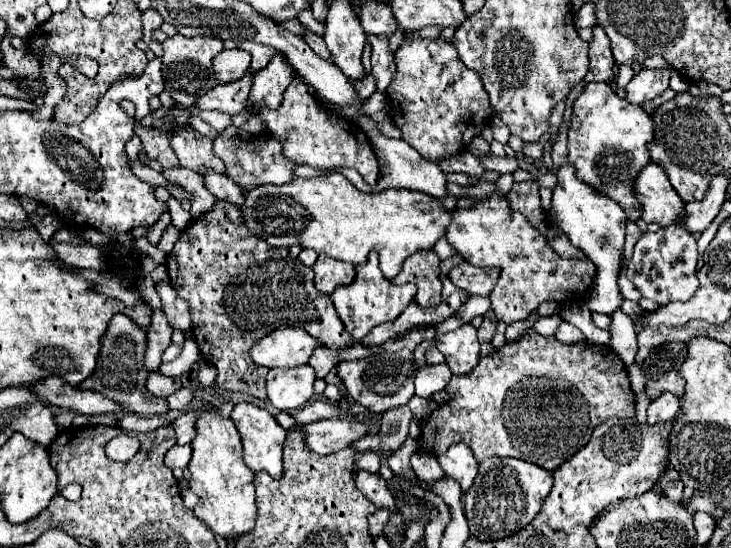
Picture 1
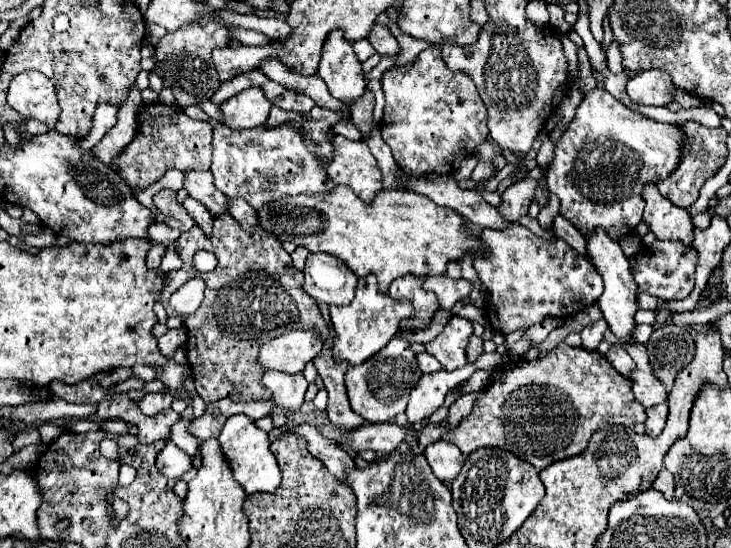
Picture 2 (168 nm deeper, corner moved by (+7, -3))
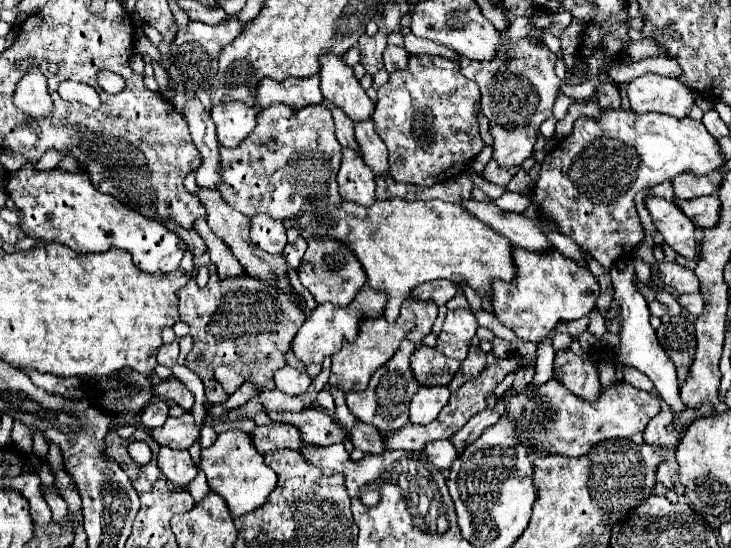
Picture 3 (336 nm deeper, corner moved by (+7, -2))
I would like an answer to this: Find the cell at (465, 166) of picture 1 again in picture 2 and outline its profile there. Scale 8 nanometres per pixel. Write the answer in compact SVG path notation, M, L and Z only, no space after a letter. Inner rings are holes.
M479 161L477 167L475 167L473 173L471 173L471 179L473 179L473 181L487 181L487 179L493 177L493 173L495 173L493 163L483 163L483 161Z

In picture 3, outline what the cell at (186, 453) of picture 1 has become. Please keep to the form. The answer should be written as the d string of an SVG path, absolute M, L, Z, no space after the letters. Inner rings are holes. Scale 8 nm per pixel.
M161 446L159 456L157 456L157 464L159 464L161 472L167 476L167 480L175 482L179 486L187 486L197 476L197 466L187 450L177 452L173 448Z

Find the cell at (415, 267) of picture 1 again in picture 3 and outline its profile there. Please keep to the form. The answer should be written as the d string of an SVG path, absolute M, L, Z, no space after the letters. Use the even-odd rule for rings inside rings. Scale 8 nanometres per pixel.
M407 298L407 302L403 302L403 306L401 306L401 316L397 322L415 324L413 332L409 332L407 338L419 346L423 342L423 338L431 332L435 318L437 318L437 306L433 302L411 302L411 298Z

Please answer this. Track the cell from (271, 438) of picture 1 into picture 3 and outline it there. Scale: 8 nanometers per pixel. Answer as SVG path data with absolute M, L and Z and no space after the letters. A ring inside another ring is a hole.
M241 430L221 432L213 446L201 450L199 466L205 472L211 490L227 502L227 508L233 518L239 518L259 508L277 486L277 474L269 466L265 466L263 456L255 450L251 442L251 436Z

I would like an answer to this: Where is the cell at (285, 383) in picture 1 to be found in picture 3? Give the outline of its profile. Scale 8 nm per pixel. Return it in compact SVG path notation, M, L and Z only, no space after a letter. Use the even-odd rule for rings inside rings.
M285 366L275 372L275 386L285 394L291 394L291 396L303 394L309 388L309 384L311 384L311 378L307 376L305 370L295 370L291 366Z

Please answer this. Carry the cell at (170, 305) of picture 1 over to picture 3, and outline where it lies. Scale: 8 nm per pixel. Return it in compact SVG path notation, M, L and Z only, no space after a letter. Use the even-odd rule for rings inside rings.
M177 340L171 342L171 344L163 344L159 348L159 352L157 352L157 362L163 364L163 366L167 366L167 368L175 366L177 358L179 358L179 344L177 344Z

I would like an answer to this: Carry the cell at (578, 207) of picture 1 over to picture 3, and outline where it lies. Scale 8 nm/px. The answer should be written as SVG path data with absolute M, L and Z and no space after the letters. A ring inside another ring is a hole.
M617 260L615 266L611 268L611 282L615 288L615 302L619 302L619 312L621 312L621 348L619 348L619 362L623 366L633 366L639 372L643 372L645 376L651 378L651 382L655 384L655 390L659 392L661 400L673 410L673 414L681 414L687 404L681 400L679 396L679 378L677 378L677 370L675 364L669 360L669 356L665 354L665 350L661 348L655 330L649 324L649 308L645 298L639 294L639 290L635 288L635 270L633 270L633 262L631 260Z

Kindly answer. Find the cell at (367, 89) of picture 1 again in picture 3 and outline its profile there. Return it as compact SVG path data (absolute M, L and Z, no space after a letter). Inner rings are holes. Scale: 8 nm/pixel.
M271 104L259 110L259 122L255 130L237 146L221 146L221 176L223 186L219 188L225 202L245 216L267 214L275 220L293 220L305 212L321 212L321 208L341 204L337 190L337 172L341 164L341 146L333 132L333 118L325 104L313 104L305 108L289 108L285 104Z

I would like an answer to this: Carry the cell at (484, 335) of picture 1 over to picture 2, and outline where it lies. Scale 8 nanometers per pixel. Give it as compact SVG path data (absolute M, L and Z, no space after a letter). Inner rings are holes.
M473 335L469 339L469 345L467 345L467 359L469 359L469 363L473 363L481 353L483 353L483 339Z

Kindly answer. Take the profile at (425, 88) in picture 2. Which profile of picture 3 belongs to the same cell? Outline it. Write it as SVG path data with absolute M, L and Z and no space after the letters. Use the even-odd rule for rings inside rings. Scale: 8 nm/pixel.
M411 56L407 70L393 72L389 76L389 82L377 90L377 108L373 114L375 130L389 148L391 178L397 182L429 188L433 184L449 180L451 176L457 176L457 172L465 172L483 148L475 114L477 102L479 88L461 74L457 62L441 56Z

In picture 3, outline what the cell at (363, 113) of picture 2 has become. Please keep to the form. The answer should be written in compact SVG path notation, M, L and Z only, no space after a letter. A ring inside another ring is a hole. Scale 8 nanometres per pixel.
M365 120L365 122L357 122L355 124L355 138L361 146L361 154L365 164L371 168L371 172L375 174L375 178L385 176L389 172L389 162L387 162L387 148L383 144L383 140L377 136L373 122Z

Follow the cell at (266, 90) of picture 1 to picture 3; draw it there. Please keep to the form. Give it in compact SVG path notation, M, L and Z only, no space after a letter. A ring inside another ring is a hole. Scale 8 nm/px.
M227 102L211 108L211 118L217 126L219 144L225 148L235 148L255 128L257 110L241 102Z

